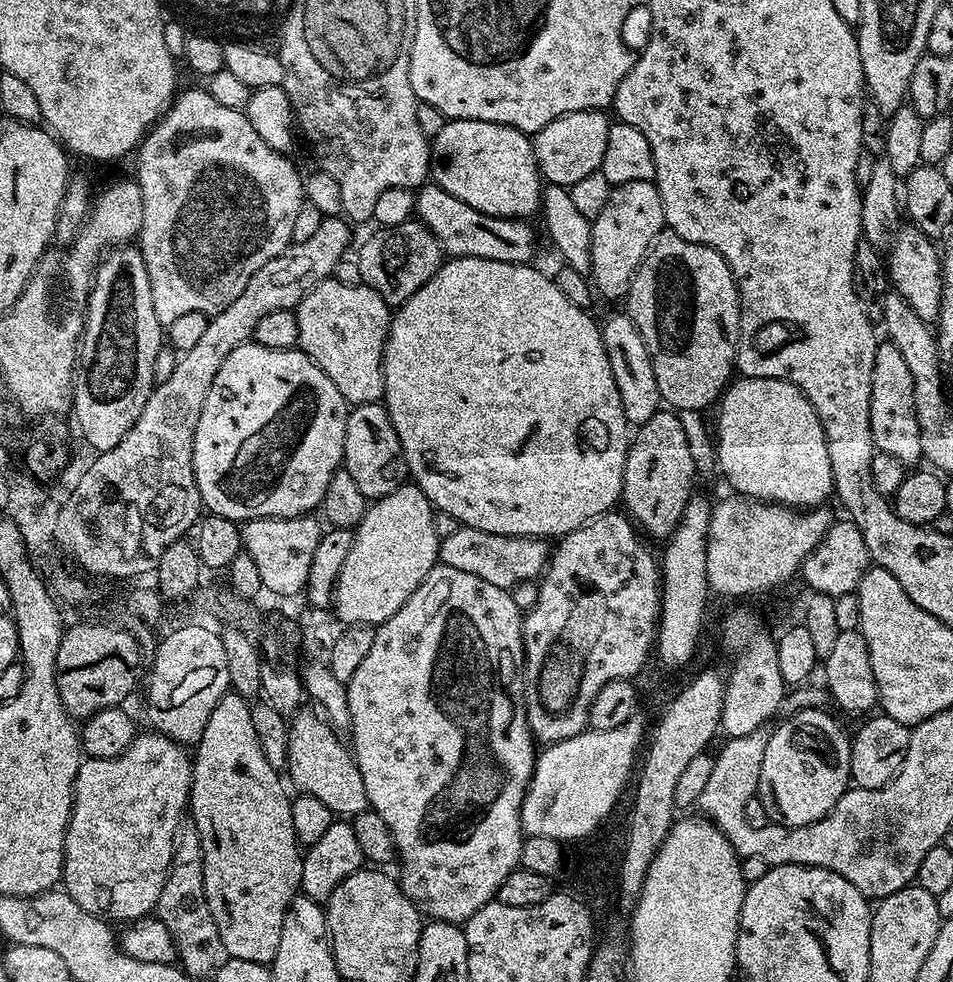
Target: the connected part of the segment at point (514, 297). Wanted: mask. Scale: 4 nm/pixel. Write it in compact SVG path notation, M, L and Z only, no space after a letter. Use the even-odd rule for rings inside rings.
M469 256L445 259L430 282L410 294L406 303L399 305L391 317L384 343L382 403L388 409L390 422L394 422L394 430L398 430L408 476L423 490L433 509L450 514L463 527L482 530L486 534L559 538L578 530L587 520L613 511L621 503L630 425L606 358L600 324L592 321L585 309L574 306L574 302L558 290L551 275L543 276L532 267L531 263L511 264Z

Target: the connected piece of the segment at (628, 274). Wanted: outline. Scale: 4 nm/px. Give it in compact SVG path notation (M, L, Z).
M651 180L626 182L613 187L602 214L592 221L592 267L590 280L595 291L608 300L627 297L636 268L652 248L659 232L665 231L662 198Z

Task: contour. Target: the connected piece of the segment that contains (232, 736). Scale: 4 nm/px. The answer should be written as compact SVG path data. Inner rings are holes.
M227 691L214 706L214 714L210 714L210 722L206 722L206 730L202 730L202 738L194 745L192 762L192 795L190 797L190 818L196 823L196 829L202 842L202 858L204 859L204 885L206 886L206 902L210 906L210 914L214 914L214 922L218 926L218 934L222 938L225 953L231 959L245 960L271 965L272 959L278 954L278 942L282 942L282 922L286 918L286 910L290 902L300 892L302 878L302 846L294 834L294 818L292 817L293 797L288 796L289 789L285 781L280 781L281 773L270 762L266 762L266 754L258 742L258 734L254 730L252 704L239 696L237 692Z

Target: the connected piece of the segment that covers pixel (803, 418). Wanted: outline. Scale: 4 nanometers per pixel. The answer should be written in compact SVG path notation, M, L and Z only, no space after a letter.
M745 376L736 378L729 383L724 389L719 401L720 421L717 422L716 428L714 424L714 443L716 446L716 459L718 461L719 475L724 475L728 479L728 484L733 493L752 497L755 500L763 500L774 504L791 506L796 510L813 509L825 503L827 496L833 495L832 471L830 470L830 454L826 454L826 438L822 430L822 422L818 418L818 414L814 410L814 406L806 397L798 391L793 384L785 380L763 380L762 378L754 378L753 376Z

